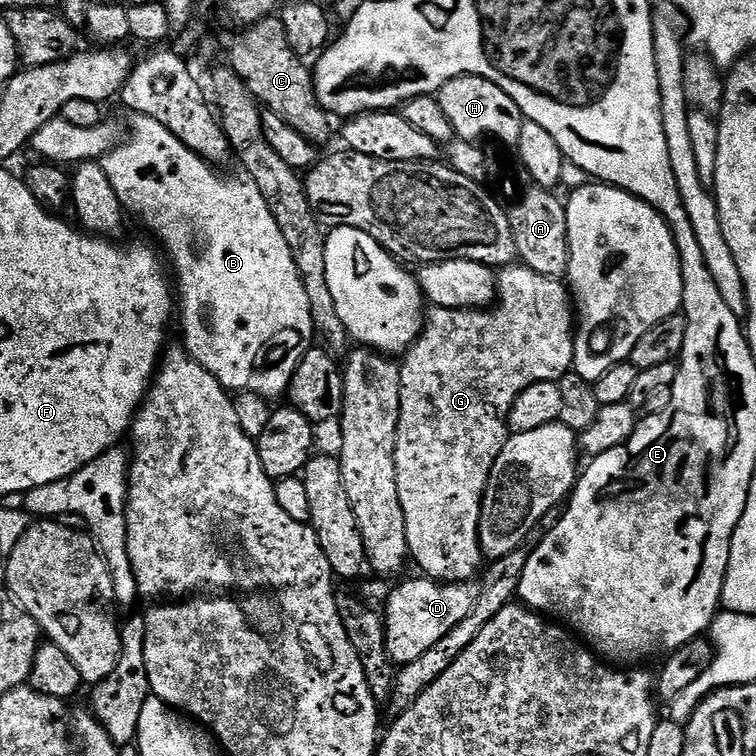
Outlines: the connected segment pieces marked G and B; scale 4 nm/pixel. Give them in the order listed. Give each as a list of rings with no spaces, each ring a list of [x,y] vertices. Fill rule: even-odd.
[[[509,266],[495,277],[496,301],[487,310],[469,310],[467,308],[434,308],[429,307],[424,317],[424,331],[414,341],[412,347],[403,353],[400,364],[400,413],[398,414],[398,430],[396,431],[396,477],[398,478],[398,502],[402,502],[402,514],[406,514],[406,542],[408,555],[421,568],[423,575],[429,580],[441,584],[466,584],[475,581],[481,571],[480,563],[486,557],[480,550],[480,515],[482,514],[482,498],[488,485],[490,474],[494,470],[494,462],[498,454],[502,454],[510,429],[507,418],[514,402],[530,386],[541,384],[547,380],[558,382],[564,375],[571,373],[576,359],[576,342],[574,339],[574,304],[570,299],[569,289],[564,280],[546,278],[534,270],[523,266]]]
[[[133,115],[131,120],[132,128],[136,132],[126,136],[123,142],[117,144],[98,162],[102,170],[106,170],[106,178],[110,178],[110,186],[114,186],[114,194],[118,194],[120,207],[125,213],[132,215],[133,212],[168,247],[168,252],[172,255],[172,264],[176,267],[177,278],[180,279],[178,308],[179,311],[180,308],[184,311],[184,341],[182,341],[184,351],[212,374],[223,388],[228,389],[229,393],[253,392],[265,398],[283,397],[294,378],[294,370],[298,370],[302,358],[308,353],[308,349],[313,347],[314,329],[310,314],[310,298],[306,298],[306,286],[302,286],[298,266],[294,266],[294,254],[290,254],[290,246],[286,246],[286,238],[282,238],[282,230],[278,230],[278,222],[274,222],[274,214],[270,214],[270,206],[266,206],[266,198],[262,198],[258,186],[247,178],[239,180],[236,176],[219,176],[216,173],[219,171],[213,165],[188,149],[170,130],[162,126],[161,122],[139,115]],[[188,244],[200,248],[200,253],[195,256],[188,249]]]

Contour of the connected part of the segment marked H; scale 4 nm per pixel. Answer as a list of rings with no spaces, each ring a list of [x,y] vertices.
[[[462,75],[453,80],[447,80],[440,87],[438,99],[446,118],[450,118],[450,126],[453,133],[459,139],[480,142],[483,136],[489,136],[500,144],[515,146],[518,142],[518,134],[522,134],[524,117],[520,115],[518,106],[506,90],[494,86],[481,76]]]

